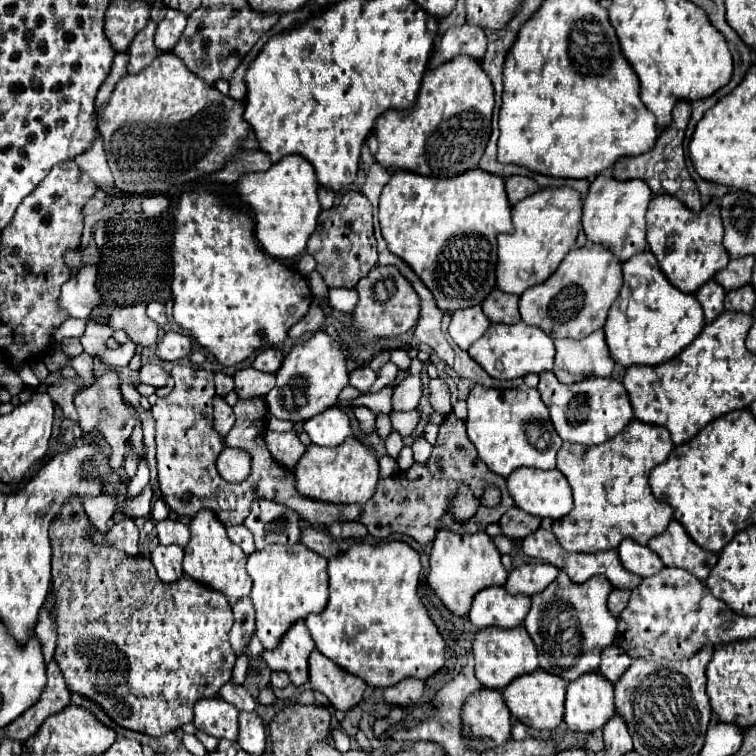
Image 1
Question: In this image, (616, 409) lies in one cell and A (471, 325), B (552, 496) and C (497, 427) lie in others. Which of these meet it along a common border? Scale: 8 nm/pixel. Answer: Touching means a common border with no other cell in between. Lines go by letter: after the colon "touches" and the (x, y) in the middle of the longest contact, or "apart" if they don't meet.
A: apart
B: apart
C: touches (549, 415)

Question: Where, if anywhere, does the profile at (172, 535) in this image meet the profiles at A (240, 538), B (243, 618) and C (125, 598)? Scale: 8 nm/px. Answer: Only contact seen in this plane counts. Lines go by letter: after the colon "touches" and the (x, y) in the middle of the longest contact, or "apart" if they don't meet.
A: apart
B: apart
C: apart

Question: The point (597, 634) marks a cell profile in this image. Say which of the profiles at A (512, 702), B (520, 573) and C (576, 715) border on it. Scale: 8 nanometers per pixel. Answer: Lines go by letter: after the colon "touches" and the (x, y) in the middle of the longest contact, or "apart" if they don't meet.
A: touches (553, 674)
B: touches (546, 586)
C: touches (583, 674)

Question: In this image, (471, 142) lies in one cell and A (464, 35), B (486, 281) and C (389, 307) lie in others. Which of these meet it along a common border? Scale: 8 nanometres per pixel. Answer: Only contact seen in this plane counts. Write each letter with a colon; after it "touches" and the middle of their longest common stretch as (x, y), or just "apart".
A: touches (454, 58)
B: touches (433, 177)
C: apart

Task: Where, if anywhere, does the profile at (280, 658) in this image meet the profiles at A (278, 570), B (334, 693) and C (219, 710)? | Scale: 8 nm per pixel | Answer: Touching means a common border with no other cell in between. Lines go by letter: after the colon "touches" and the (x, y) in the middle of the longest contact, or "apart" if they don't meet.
A: touches (284, 636)
B: touches (308, 665)
C: apart

